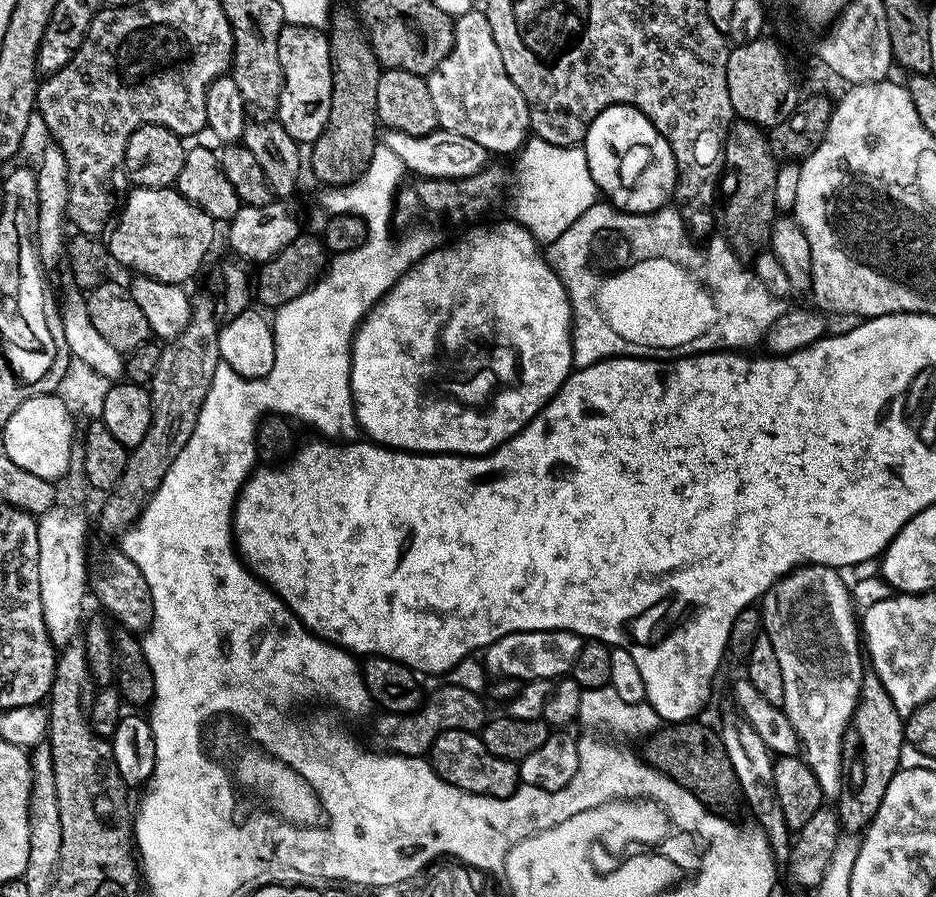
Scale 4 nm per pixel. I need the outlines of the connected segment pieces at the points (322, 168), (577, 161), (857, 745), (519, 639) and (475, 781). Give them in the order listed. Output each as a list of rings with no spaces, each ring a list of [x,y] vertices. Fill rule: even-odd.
[[[333,7],[326,29],[330,54],[332,55],[332,101],[330,102],[330,118],[322,130],[316,143],[311,145],[312,172],[324,186],[348,186],[351,180],[359,181],[364,175],[366,166],[378,147],[378,121],[376,103],[378,102],[378,78],[382,65],[376,58],[376,50],[360,23],[360,17],[348,8]]]
[[[529,138],[520,149],[518,159],[516,168],[520,173],[516,176],[514,219],[530,230],[537,242],[554,242],[598,202],[598,189],[583,147],[563,148],[539,138]]]
[[[875,674],[865,675],[860,684],[860,700],[850,721],[850,736],[842,748],[840,790],[834,800],[834,811],[845,833],[860,834],[874,818],[882,794],[886,794],[886,786],[890,786],[890,778],[901,767],[902,749],[906,744],[904,720],[898,710],[894,710],[890,694],[886,694]],[[852,736],[856,740],[852,740]]]
[[[538,630],[537,632],[515,632],[498,638],[483,649],[484,668],[489,677],[508,677],[523,682],[529,680],[555,681],[569,675],[578,658],[578,650],[582,643],[581,637],[575,632],[566,630]]]
[[[446,730],[438,734],[438,738],[432,744],[430,763],[433,771],[442,780],[447,784],[458,786],[464,792],[478,792],[494,798],[506,798],[514,794],[521,785],[517,761],[503,760],[490,754],[490,750],[486,750],[486,746],[475,732]]]

